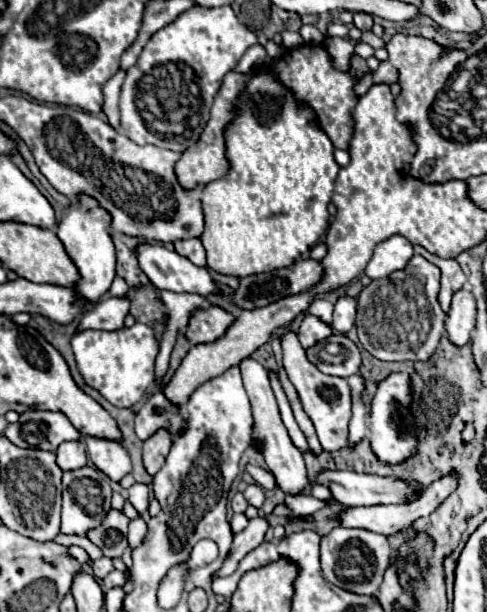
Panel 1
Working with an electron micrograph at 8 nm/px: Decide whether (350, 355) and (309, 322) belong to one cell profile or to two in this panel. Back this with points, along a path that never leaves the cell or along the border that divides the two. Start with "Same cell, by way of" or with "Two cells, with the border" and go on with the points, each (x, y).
Two cells, with the border (306, 349), (313, 348), (316, 344), (324, 342), (324, 340), (327, 340), (333, 334), (333, 331)

